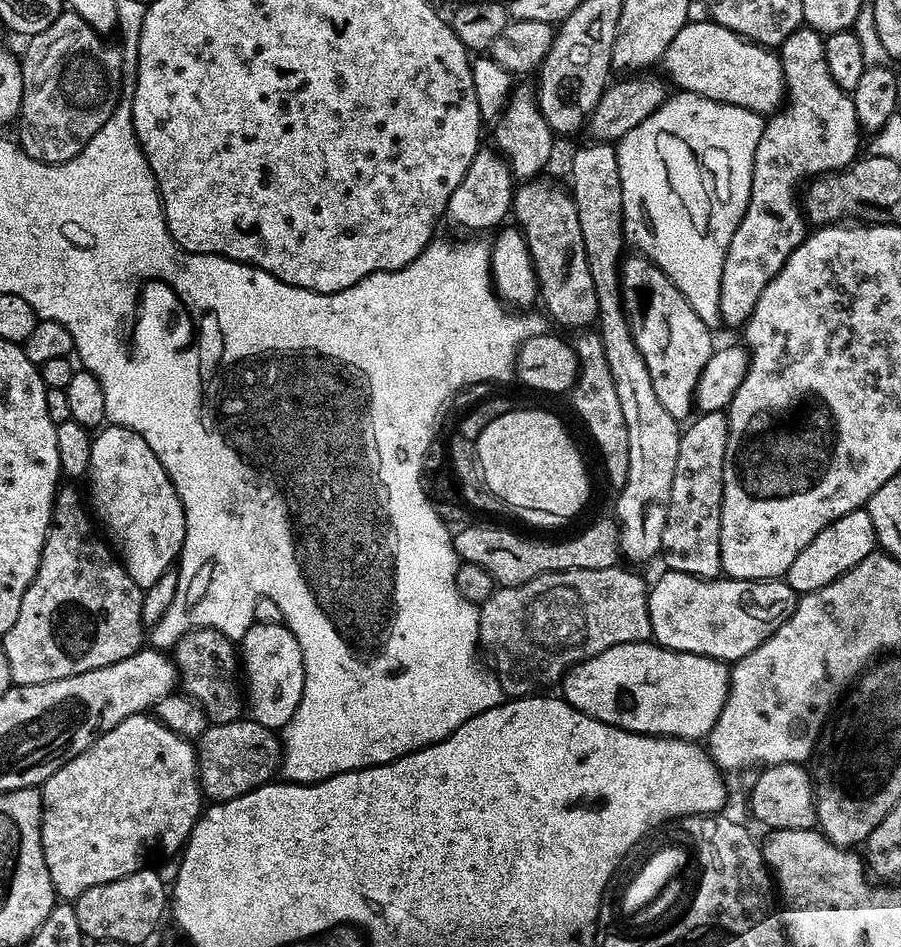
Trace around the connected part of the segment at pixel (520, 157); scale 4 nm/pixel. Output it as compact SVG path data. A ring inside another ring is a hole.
M520 82L513 87L508 105L504 107L504 111L494 124L495 151L503 156L513 177L520 182L537 179L543 173L540 171L552 160L552 139L554 139L552 128L546 122L540 109L540 101L536 98L536 88L524 83L528 82Z

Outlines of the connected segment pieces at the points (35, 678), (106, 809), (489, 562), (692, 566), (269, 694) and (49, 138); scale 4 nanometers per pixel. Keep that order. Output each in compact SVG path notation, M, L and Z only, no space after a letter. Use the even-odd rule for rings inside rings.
M57 487L56 490L56 501L52 507L52 521L50 522L50 530L46 534L46 542L42 546L42 558L38 566L38 574L34 574L34 582L30 582L26 594L22 594L22 607L18 609L18 619L14 621L14 626L10 626L10 630L3 633L2 636L2 646L6 650L13 685L54 682L58 678L70 678L74 674L86 674L86 670L98 670L102 666L122 662L122 658L130 658L130 654L139 652L146 640L146 625L142 618L143 591L134 582L134 578L130 578L130 574L126 574L123 564L118 562L113 549L102 539L85 501L84 504L80 501L79 490L64 487Z
M152 714L131 716L114 730L102 734L82 754L78 754L70 762L66 762L52 777L45 780L40 792L42 798L42 814L40 815L40 837L42 838L42 854L46 858L46 870L50 870L50 882L54 886L57 897L64 902L75 902L82 893L90 890L90 886L98 886L102 882L114 882L131 872L151 865L155 856L172 856L181 851L188 842L188 835L192 833L192 827L202 811L202 793L200 791L200 771L196 765L196 749L193 741L180 736L174 730L170 730L162 721Z
M611 519L596 520L585 532L572 536L569 540L560 540L557 544L547 544L544 540L527 540L508 528L495 528L492 524L476 524L473 528L464 528L454 536L457 557L463 563L482 566L491 574L497 585L513 588L519 584L530 582L538 578L543 572L565 572L571 568L589 568L590 570L602 570L603 568L615 568L618 564L618 529Z
M727 411L701 412L680 433L678 463L674 465L674 482L670 482L670 506L666 526L662 530L662 542L659 550L662 560L664 556L663 567L669 572L690 574L703 580L714 580L721 575L720 507L724 497L724 459L726 458L727 441Z
M253 623L239 641L242 676L246 681L246 708L251 719L273 730L283 729L290 722L298 702L304 696L304 663L302 646L287 624ZM248 679L248 684L247 680ZM252 711L252 712L250 712Z
M61 11L60 16L46 30L31 37L20 60L22 70L22 106L18 117L18 143L31 160L43 164L61 164L74 158L102 130L106 118L114 114L120 94L120 49L104 44L105 37L90 27L76 12Z

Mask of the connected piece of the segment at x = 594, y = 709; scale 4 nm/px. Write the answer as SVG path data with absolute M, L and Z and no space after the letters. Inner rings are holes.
M647 640L626 642L622 646L610 646L610 650L602 650L602 654L594 654L594 658L572 665L562 677L562 699L582 714L627 732L700 742L707 737L714 722L718 722L718 714L722 714L722 706L728 697L729 675L729 665L722 660L675 652Z

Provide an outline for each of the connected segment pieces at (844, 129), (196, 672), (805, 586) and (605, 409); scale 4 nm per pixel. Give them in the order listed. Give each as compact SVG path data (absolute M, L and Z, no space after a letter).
M801 26L780 44L778 55L786 99L782 110L767 117L762 138L758 138L750 198L726 250L718 294L720 319L725 325L742 326L748 321L758 298L762 298L762 290L770 286L786 258L804 240L806 221L798 199L802 182L847 168L862 148L862 129L851 95L830 78L826 67L824 36L814 28Z
M213 628L188 632L172 650L172 657L183 693L198 703L211 723L225 724L243 717L240 662L235 643L228 636Z
M867 507L855 508L850 514L842 514L842 518L838 518L834 523L826 525L818 534L814 534L810 546L806 546L806 550L802 550L798 558L794 558L786 583L797 594L813 592L834 582L842 574L846 574L855 564L862 562L862 558L870 555L876 547L874 524L870 522Z
M584 330L571 341L571 346L580 359L580 369L576 375L576 385L570 390L572 408L580 415L582 423L588 427L600 456L604 459L604 472L619 490L626 482L630 470L630 437L626 435L626 418L622 418L622 406L614 390L614 378L610 375L610 362L606 362L606 350L602 350L602 338L599 331Z

